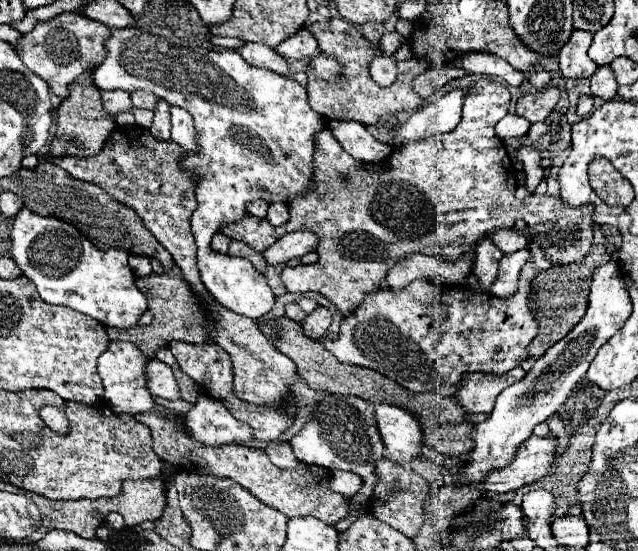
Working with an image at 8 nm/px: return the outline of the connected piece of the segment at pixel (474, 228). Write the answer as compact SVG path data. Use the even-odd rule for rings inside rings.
M480 78L478 82L472 84L472 92L468 94L468 100L464 100L462 122L452 132L408 142L400 150L396 148L380 164L364 164L352 158L342 148L342 144L332 136L332 132L324 128L324 132L320 132L320 136L316 138L316 162L314 162L316 184L312 184L312 192L304 194L300 200L290 204L290 220L284 226L274 228L268 220L260 220L248 214L242 222L224 224L220 232L230 236L232 240L246 242L258 252L274 244L274 240L282 238L284 234L298 230L314 232L318 236L318 248L316 248L318 260L314 264L284 268L282 282L290 292L296 294L308 290L324 294L342 316L354 312L366 294L380 290L388 270L396 262L408 258L410 254L428 254L444 260L456 260L474 242L478 242L482 234L508 226L508 222L516 220L526 222L528 238L530 242L542 248L544 258L548 258L554 264L576 262L592 246L596 206L584 204L572 208L560 196L554 198L548 194L542 196L532 194L530 198L526 198L526 202L516 200L514 196L516 168L508 156L504 142L494 134L496 122L508 114L508 104L510 104L510 92L504 84L490 78Z

